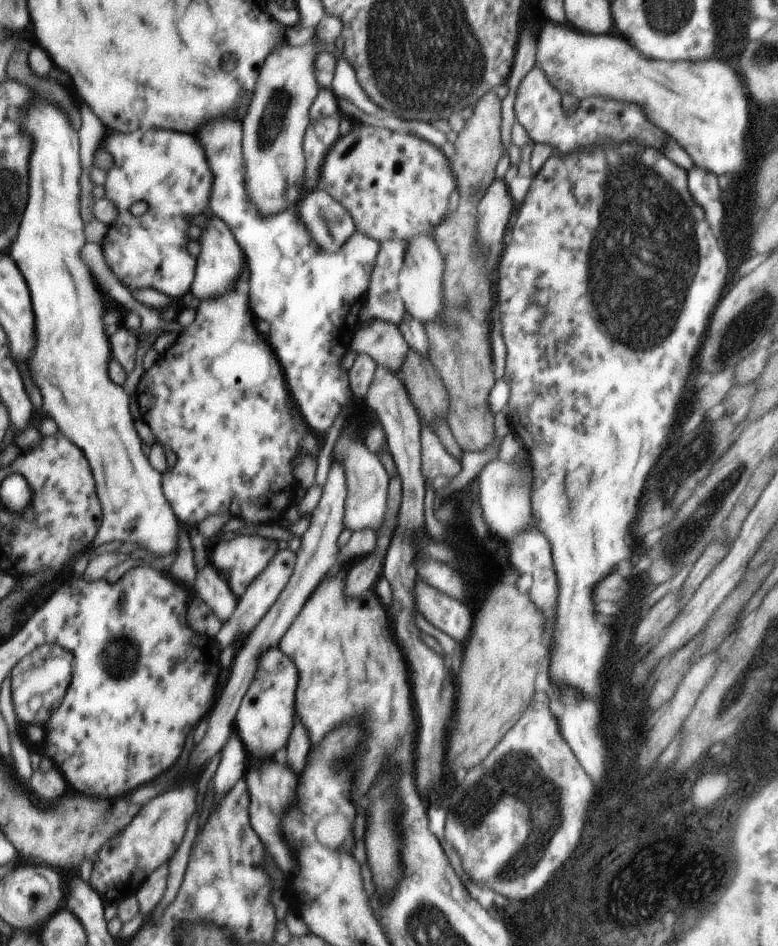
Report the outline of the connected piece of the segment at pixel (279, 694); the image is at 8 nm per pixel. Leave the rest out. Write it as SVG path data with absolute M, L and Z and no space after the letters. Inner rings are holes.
M272 648L268 650L268 654L262 656L258 676L238 716L240 734L246 740L248 750L256 758L278 756L288 746L292 730L294 730L298 684L300 684L300 672L298 672L296 662L288 654L284 654L280 648Z

